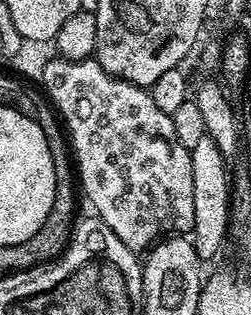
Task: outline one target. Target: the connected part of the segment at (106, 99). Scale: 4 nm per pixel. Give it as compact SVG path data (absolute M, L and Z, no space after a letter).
M60 55L55 56L53 61L44 68L40 84L49 92L48 100L51 102L52 108L59 114L60 120L67 130L67 137L69 133L70 139L73 140L74 154L72 153L72 156L75 158L75 169L79 174L79 185L80 188L81 185L85 188L85 197L93 204L92 212L100 217L103 223L107 223L107 227L111 227L111 231L115 231L115 235L119 235L119 239L123 239L123 243L127 243L129 249L145 251L154 243L170 235L192 234L195 223L195 190L191 184L191 155L189 149L183 147L183 143L179 143L179 135L175 135L172 116L159 111L159 107L155 107L155 99L151 99L148 88L133 85L129 81L111 75L96 59L69 61Z

